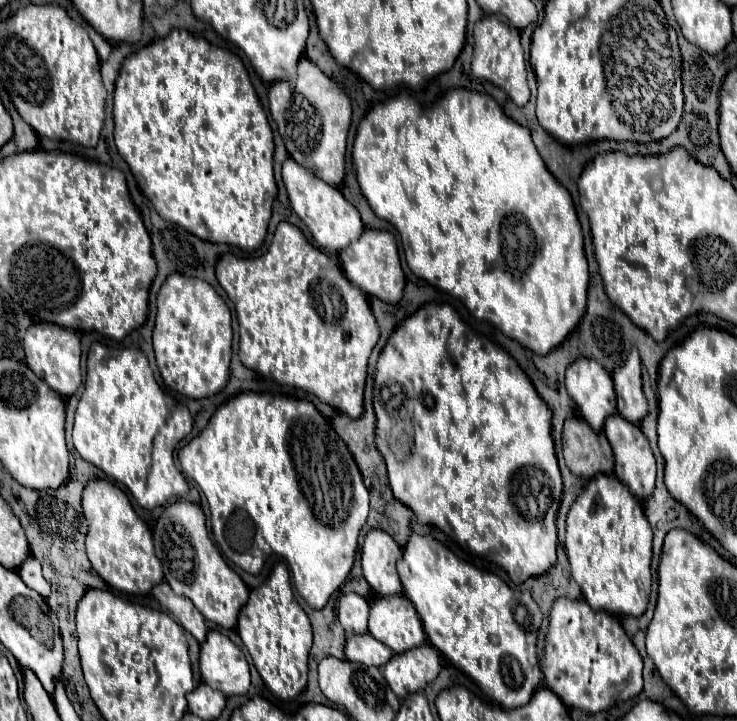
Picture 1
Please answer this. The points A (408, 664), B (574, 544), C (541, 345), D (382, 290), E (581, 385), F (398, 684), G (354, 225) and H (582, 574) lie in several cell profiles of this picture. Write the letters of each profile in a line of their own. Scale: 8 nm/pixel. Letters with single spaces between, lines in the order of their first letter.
A F
B H
C
D
E
G

